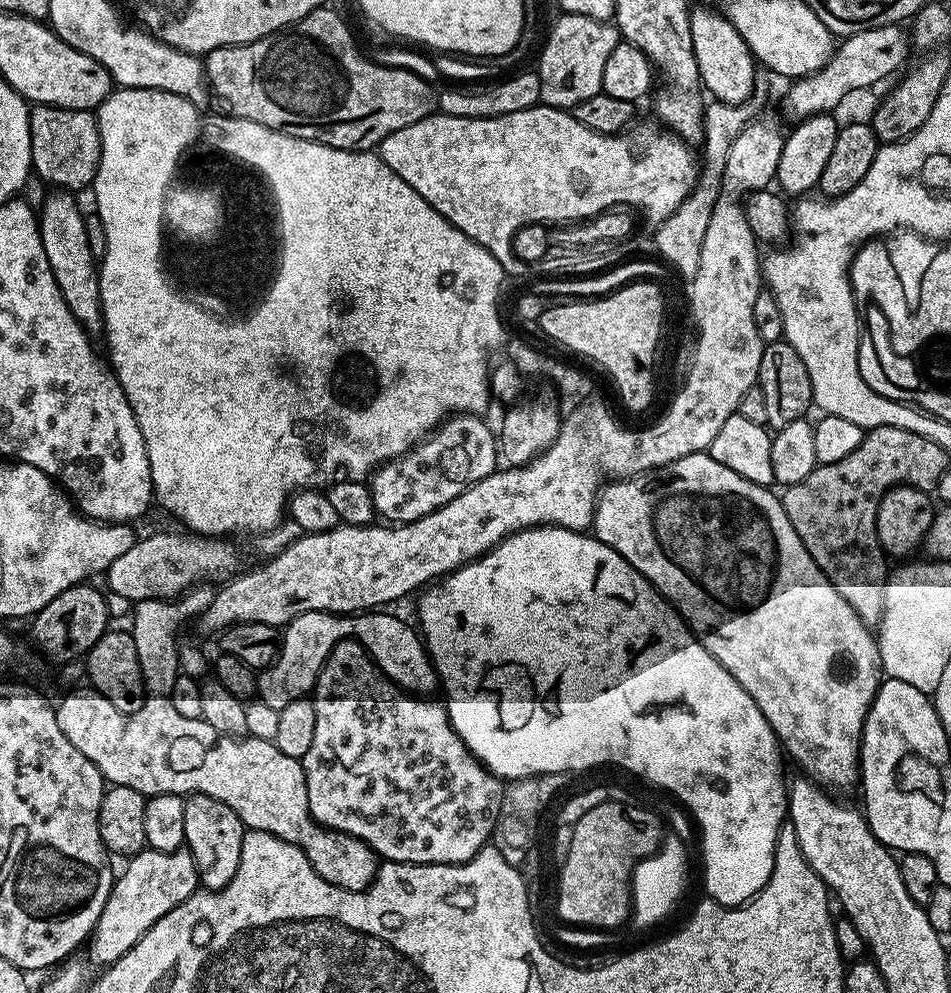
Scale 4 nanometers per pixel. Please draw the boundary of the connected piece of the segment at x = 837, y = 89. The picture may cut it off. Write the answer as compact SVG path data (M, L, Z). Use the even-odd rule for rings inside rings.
M887 24L878 26L874 30L862 30L853 36L843 37L833 51L831 59L819 70L811 72L809 76L793 79L789 83L792 85L789 86L788 93L784 96L785 110L790 115L796 116L797 121L805 120L807 116L835 113L837 111L835 108L851 92L872 88L879 80L894 75L900 67L903 69L909 63L910 36L905 29L904 32L902 29L900 24Z

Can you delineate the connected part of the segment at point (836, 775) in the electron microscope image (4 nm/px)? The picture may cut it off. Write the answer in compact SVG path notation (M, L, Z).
M695 452L661 468L654 468L651 472L605 483L596 497L594 535L597 540L622 554L622 558L626 558L626 562L630 562L638 574L646 577L657 592L680 613L685 624L696 635L696 640L702 642L702 646L706 646L706 650L714 654L714 658L718 658L718 662L722 662L730 674L734 674L738 686L742 686L742 690L746 690L746 694L758 702L758 710L762 710L766 722L770 722L772 733L780 741L783 751L796 759L797 766L804 771L801 773L807 779L829 789L855 789L860 783L860 739L866 714L882 683L880 645L873 629L864 624L858 614L854 614L854 606L850 606L850 602L838 594L814 558L810 558L806 546L802 546L802 538L798 538L798 530L794 530L794 526L790 526L790 518L786 518L781 497L777 493L775 496L772 490L771 487L742 478L742 474L734 474L734 470L722 466L722 462L714 462L714 458L707 452Z

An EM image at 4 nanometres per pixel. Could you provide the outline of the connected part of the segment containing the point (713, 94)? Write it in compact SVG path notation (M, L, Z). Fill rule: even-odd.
M693 7L690 11L690 36L694 38L694 58L698 62L703 91L713 101L722 103L738 104L751 99L758 61L723 11Z

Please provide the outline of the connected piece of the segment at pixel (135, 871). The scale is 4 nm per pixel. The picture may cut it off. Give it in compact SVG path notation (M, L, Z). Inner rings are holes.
M145 846L138 855L127 857L125 864L128 865L121 872L119 869L118 875L113 879L112 889L106 898L106 906L102 906L102 914L98 914L98 922L93 926L92 935L86 941L88 960L92 964L107 966L118 962L118 958L125 956L151 930L154 922L158 922L158 918L170 914L170 910L174 910L174 906L186 902L186 898L190 898L197 892L200 884L196 863L188 853L187 847L173 852L163 852Z

